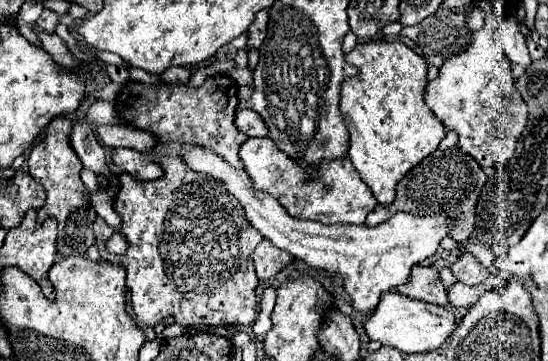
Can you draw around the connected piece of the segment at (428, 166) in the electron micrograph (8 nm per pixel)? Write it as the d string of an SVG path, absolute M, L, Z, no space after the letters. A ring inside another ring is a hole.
M452 147L446 151L436 149L428 159L424 159L418 167L414 167L396 187L396 199L388 207L376 207L368 217L366 225L374 227L386 219L390 219L398 211L406 211L412 215L428 215L428 213L448 213L450 215L450 231L448 237L462 243L474 231L476 219L476 201L486 183L484 169L476 163L474 157L460 151L460 147Z

